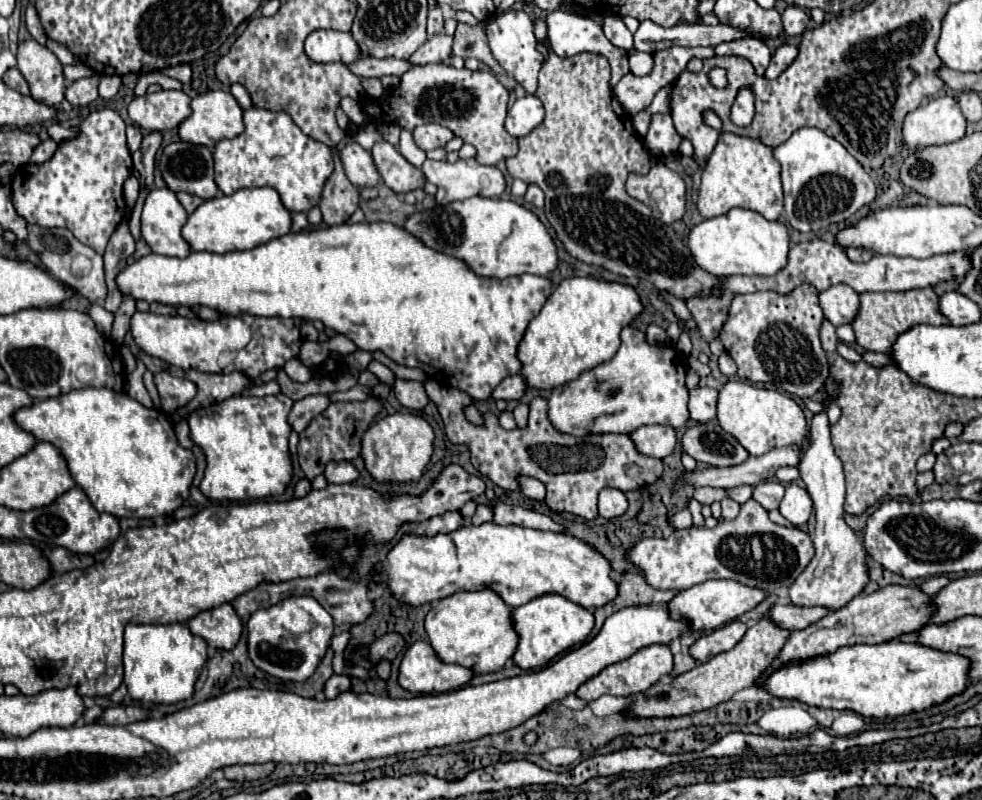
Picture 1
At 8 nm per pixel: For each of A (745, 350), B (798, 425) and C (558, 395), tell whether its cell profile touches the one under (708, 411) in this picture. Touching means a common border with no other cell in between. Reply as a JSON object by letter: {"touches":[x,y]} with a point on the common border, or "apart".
{"A":"apart","B":{"touches":[717,403]},"C":{"touches":[687,405]}}

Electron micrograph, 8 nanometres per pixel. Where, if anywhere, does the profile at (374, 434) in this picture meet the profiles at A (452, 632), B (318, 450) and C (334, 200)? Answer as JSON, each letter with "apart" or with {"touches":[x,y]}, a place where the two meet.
{"A":"apart","B":{"touches":[361,439]},"C":"apart"}

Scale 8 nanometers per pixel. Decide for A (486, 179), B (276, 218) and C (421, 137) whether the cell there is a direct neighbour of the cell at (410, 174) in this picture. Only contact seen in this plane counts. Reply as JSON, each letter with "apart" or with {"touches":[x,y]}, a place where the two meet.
{"A":{"touches":[424,174]},"B":"apart","C":"apart"}

